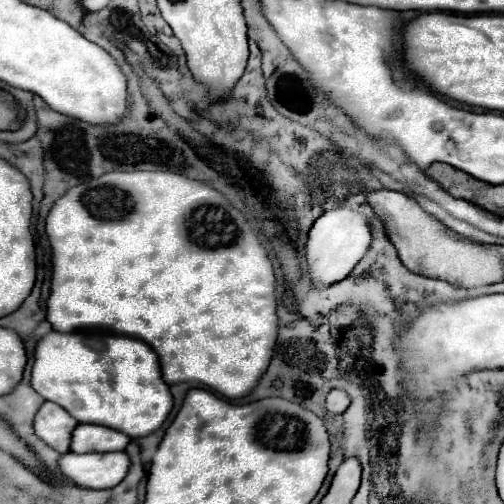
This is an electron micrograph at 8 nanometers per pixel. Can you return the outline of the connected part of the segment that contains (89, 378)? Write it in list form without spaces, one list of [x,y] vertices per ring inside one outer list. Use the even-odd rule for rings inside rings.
[[[46,333],[34,353],[32,365],[32,387],[46,399],[64,407],[78,423],[98,423],[104,427],[114,427],[132,439],[146,437],[156,431],[168,417],[172,409],[172,395],[168,385],[162,381],[160,365],[156,353],[140,339],[112,335],[112,333]]]

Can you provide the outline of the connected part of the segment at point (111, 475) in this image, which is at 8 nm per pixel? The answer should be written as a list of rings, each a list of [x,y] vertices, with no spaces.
[[[62,453],[58,459],[60,473],[82,489],[110,489],[116,487],[130,467],[130,459],[120,453]]]

